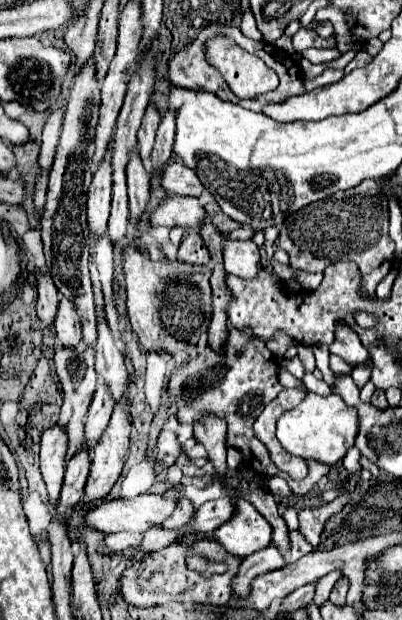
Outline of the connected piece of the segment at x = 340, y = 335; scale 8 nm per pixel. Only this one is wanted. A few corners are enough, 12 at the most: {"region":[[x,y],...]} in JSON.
{"region":[[337,322],[331,354],[351,366],[363,364],[369,352],[347,324]]}

